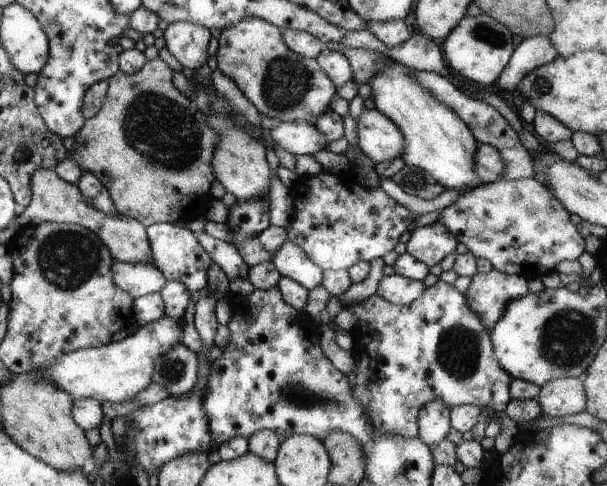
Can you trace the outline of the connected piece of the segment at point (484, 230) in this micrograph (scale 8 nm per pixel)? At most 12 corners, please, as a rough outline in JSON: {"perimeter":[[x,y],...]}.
{"perimeter":[[536,178],[467,190],[438,221],[495,270],[527,279],[584,237]]}

